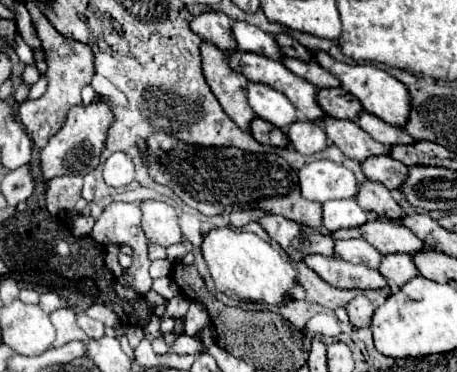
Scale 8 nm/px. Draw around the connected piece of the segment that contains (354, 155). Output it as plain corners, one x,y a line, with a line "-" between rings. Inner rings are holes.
335,117
325,119
327,137
349,157
357,161
365,161
373,155
389,155
391,147
375,141
369,133
365,133
357,123
343,121

